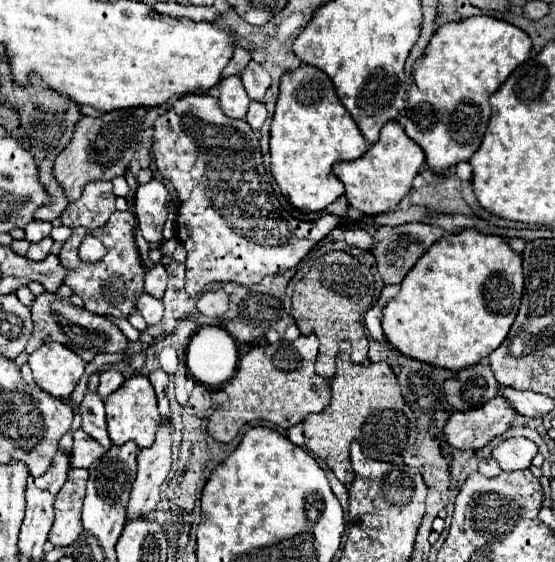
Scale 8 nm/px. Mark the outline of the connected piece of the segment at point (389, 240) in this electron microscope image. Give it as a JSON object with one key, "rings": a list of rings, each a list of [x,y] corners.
{"rings":[[[406,223],[406,225],[398,225],[398,227],[378,227],[374,231],[374,239],[376,239],[376,247],[372,251],[372,255],[376,257],[376,265],[380,271],[380,277],[386,285],[392,283],[402,283],[402,279],[406,277],[406,273],[414,267],[414,263],[444,235],[442,227],[436,225],[428,225],[428,223]]]}

